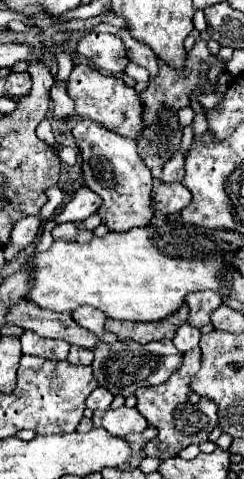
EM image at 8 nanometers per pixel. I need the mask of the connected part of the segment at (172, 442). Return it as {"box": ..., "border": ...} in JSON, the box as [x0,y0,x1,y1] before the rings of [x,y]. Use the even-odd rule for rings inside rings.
{"box":[136,347,218,459],"border":[[[196,347],[196,349],[192,349],[192,353],[184,353],[182,367],[166,383],[136,391],[136,399],[138,399],[136,409],[146,417],[146,421],[150,425],[154,425],[158,429],[158,435],[144,445],[144,453],[148,457],[170,459],[170,457],[178,455],[178,451],[188,447],[190,443],[208,441],[212,429],[218,425],[216,403],[212,403],[212,399],[200,397],[198,393],[192,393],[192,389],[188,389],[188,381],[192,381],[194,373],[198,369],[200,369],[200,349]]]}

